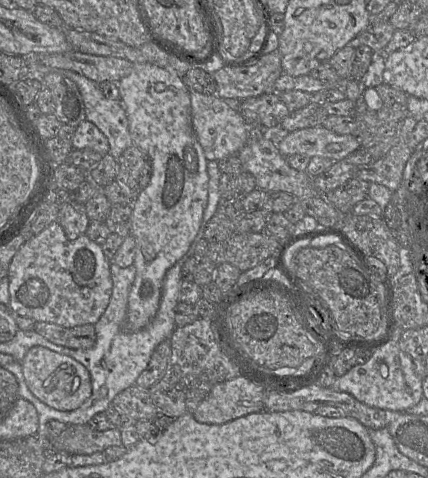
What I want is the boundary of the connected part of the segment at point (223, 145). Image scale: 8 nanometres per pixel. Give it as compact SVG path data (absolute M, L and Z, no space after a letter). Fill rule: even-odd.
M189 91L192 127L208 161L219 161L236 153L246 143L256 127L249 123L238 110L230 107L218 95Z

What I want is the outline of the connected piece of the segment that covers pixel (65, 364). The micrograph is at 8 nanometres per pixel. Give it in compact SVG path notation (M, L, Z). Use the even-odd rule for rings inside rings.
M42 346L32 347L21 361L25 382L41 402L58 411L78 409L92 393L89 371L75 359Z

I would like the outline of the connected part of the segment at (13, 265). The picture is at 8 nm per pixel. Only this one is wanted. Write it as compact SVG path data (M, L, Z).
M54 221L34 237L27 239L12 258L8 270L9 294L12 311L36 322L49 322L66 328L95 324L105 312L112 293L110 261L101 245L86 234L74 240L67 238L63 228Z

